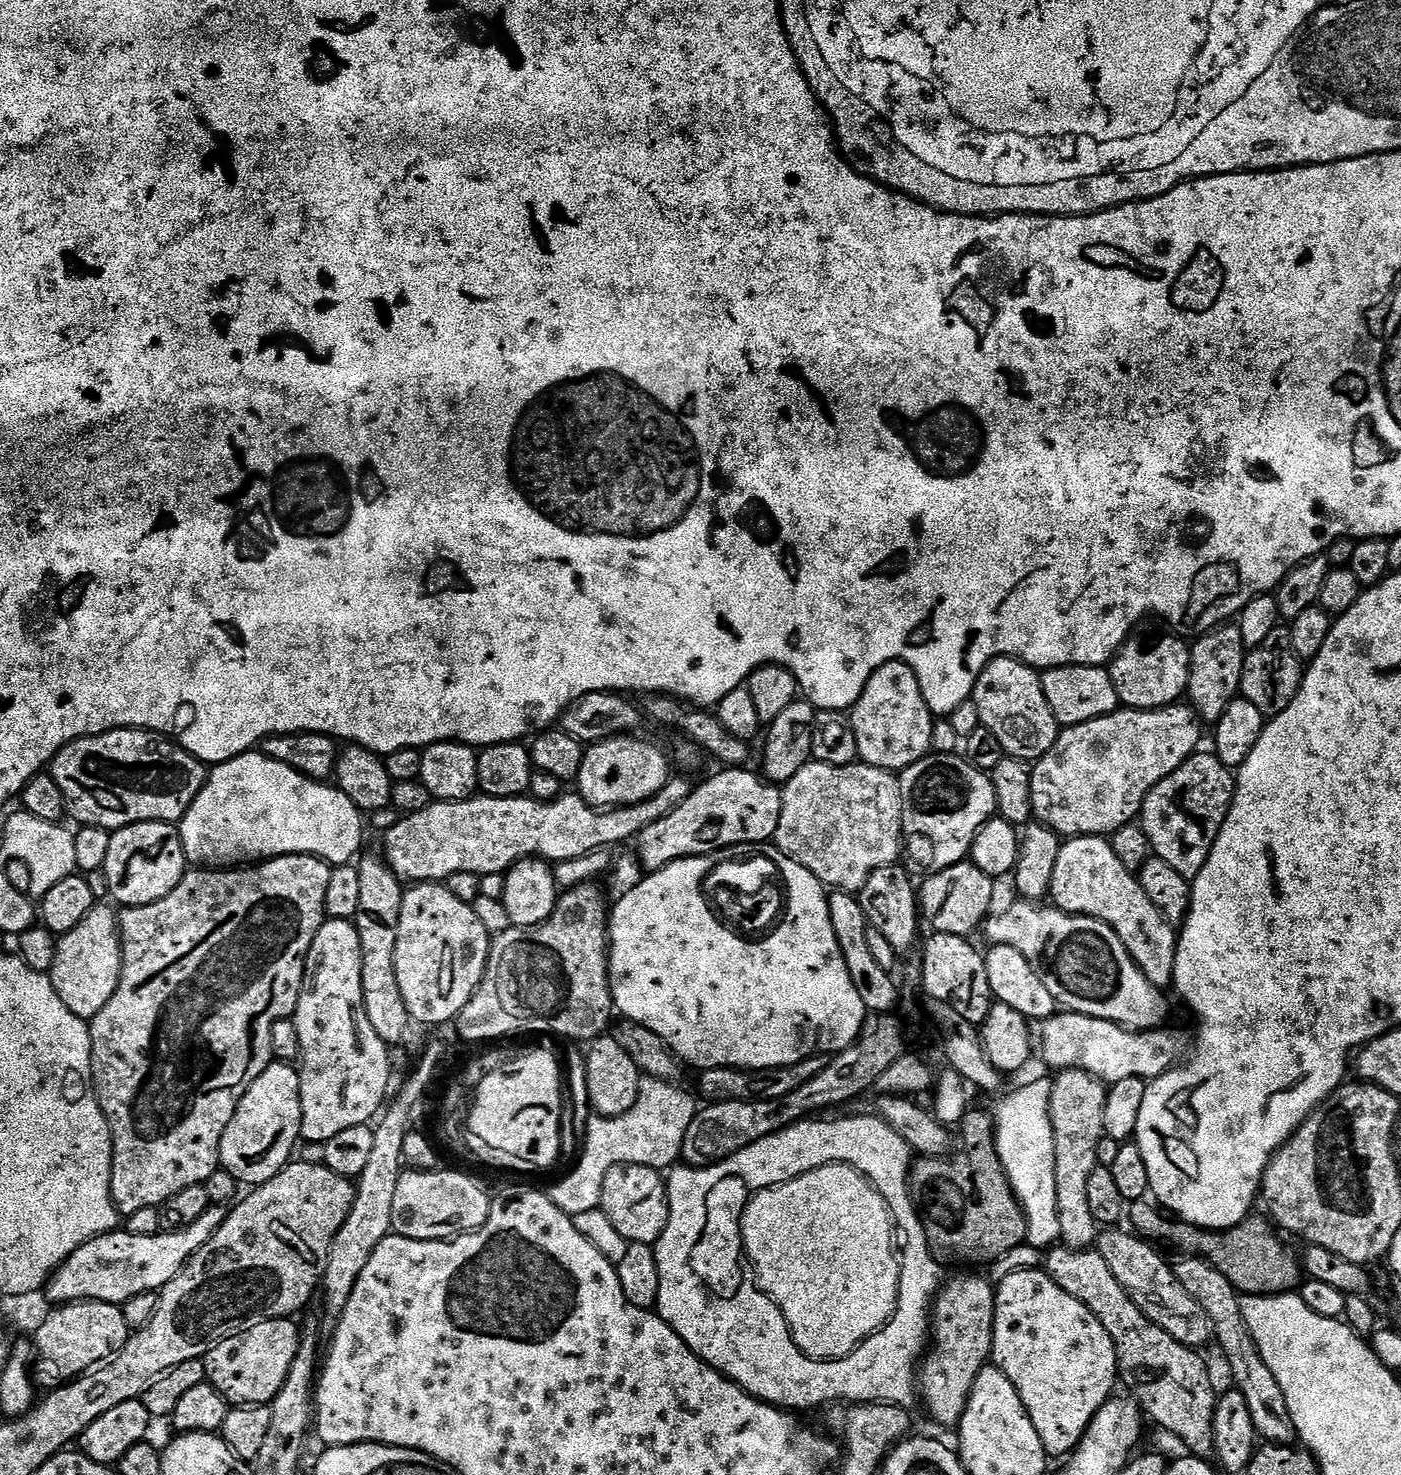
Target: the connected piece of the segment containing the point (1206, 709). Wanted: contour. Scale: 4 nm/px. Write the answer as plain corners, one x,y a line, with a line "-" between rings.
1228,622
1212,629
1211,632
1204,633
1191,645
1190,651
1192,675
1188,677
1186,696
1197,717
1205,725
1214,726
1222,718
1226,706
1230,706
1230,702
1240,696
1242,666
1246,655
1242,634
1235,623

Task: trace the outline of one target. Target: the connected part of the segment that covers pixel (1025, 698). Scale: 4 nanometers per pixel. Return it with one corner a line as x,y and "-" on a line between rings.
1000,656
982,670
970,697
974,706
978,706
978,718
983,728
992,731
998,742
1002,742
1005,753
1015,760
1041,760
1062,731
1054,718
1054,710
1050,710
1050,702
1046,702
1040,678
1037,669
1028,667
1021,660

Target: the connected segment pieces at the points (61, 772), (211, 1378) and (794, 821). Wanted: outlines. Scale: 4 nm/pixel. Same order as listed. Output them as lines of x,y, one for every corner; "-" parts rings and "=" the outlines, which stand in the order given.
116,728
113,732
71,740
52,758
50,774
56,779
58,786
62,786
71,819
76,819
77,825
89,824
115,830
151,820
179,822
204,788
206,766
179,744
171,739
161,738
155,732
145,732
142,728
=
292,1318
263,1320
215,1344
203,1358
207,1383
213,1384
232,1406
271,1404
278,1390
282,1390
286,1374
290,1374
294,1354
298,1354
300,1328
296,1322
=
810,762
806,766
802,766
802,770
798,770
798,774
794,774
794,778
790,778
787,784
783,785
780,797
782,798
782,814
778,818
778,830
774,837
776,848
782,850
782,854
794,858
794,862
806,866
806,870
810,870
810,874
818,877
821,884
827,886
829,889
853,894
859,893
860,888
866,886
866,878
870,878
870,874
874,874
874,870
890,866
901,859
904,827
902,826
900,777
897,773
888,772
884,768
875,768
863,762
847,764
846,766
830,766
829,764

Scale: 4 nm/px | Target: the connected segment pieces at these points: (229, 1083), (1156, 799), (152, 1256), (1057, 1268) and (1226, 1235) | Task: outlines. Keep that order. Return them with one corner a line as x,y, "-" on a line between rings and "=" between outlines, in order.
276,856
273,860
257,862
251,866
237,866
231,870
209,870
197,867
195,870
185,871
184,877
178,882
178,886
174,886
174,890
170,890
170,894
166,894
166,898
162,898
158,902
143,904
137,908
124,908
119,913
120,944
124,948
124,972
120,976
120,985
118,990
114,992
114,998
110,998
110,1002
106,1002
106,1006
102,1006
102,1010
98,1010
98,1014
92,1017
90,1027
92,1029
92,1082
96,1090
96,1097
100,1099
100,1109
104,1112
104,1117
110,1126
110,1134
112,1135
112,1181
110,1182
110,1190
112,1191
114,1206
121,1217
127,1218
130,1214
138,1214
138,1210
160,1208
167,1200
174,1198
174,1194
186,1190
186,1186
204,1185
210,1178
210,1174
214,1174
221,1167
220,1143
222,1142
222,1134
232,1117
233,1107
246,1094
246,1090
254,1082
254,1078
258,1078
258,1074
262,1074
262,1070
266,1070
268,1065
273,1063
272,1027
279,1020
286,1019
287,1021
295,1012
296,1004
299,1002
300,991
304,985
304,963
308,957
310,946
314,942
314,934
318,934
318,930
326,919
326,886
330,882
332,870
333,865
326,863
325,860
319,860
317,856
=
1197,751
1186,762
1182,762
1182,766
1174,770
1174,774
1162,778
1162,782
1158,782
1158,786
1154,786
1154,790
1150,790
1150,794
1144,799
1144,808
1138,817
1148,839
1149,849
1173,870
1178,870
1178,874
1182,874
1182,878
1189,882
1196,879
1202,866
1206,866
1206,858
1222,830
1222,822
1226,822
1226,814
1236,793
1233,769
1226,767
1211,751
1204,751
=
213,1206
189,1228
177,1232
161,1230
155,1236
135,1236
126,1230
96,1236
52,1273
52,1279
46,1285
46,1293
56,1306
73,1304
75,1300
101,1300
107,1304
123,1306
138,1294
159,1292
183,1270
199,1248
210,1242
228,1213
227,1207
=
1053,1247
1046,1256
1046,1271
1054,1283
1062,1286
1066,1294
1078,1298
1106,1326
1106,1334
1114,1342
1119,1379
1132,1391
1129,1392
1131,1399
1139,1404
1141,1413
1170,1435
1177,1436
1191,1455
1211,1457
1214,1452
1212,1413
1216,1410
1218,1391
1212,1385
1208,1364
1200,1357
1201,1353
1179,1344
1166,1330
1150,1322
1134,1306
1126,1290
1118,1286
1118,1278
1110,1274
1110,1266
1106,1266
1100,1252
=
1147,1199
1135,1201
1131,1205
1130,1216
1131,1212
1133,1224
1131,1224
1131,1227
1136,1235
1144,1237
1149,1242
1155,1242
1157,1245
1165,1244
1166,1247
1173,1248
1176,1254
1180,1256
1201,1256
1206,1262
1210,1262
1218,1270
1222,1270
1222,1274
1226,1274
1226,1278
1230,1278
1230,1282
1234,1285
1236,1291
1244,1296
1279,1296
1288,1294
1295,1289
1292,1287
1299,1282
1300,1276
1302,1280
1302,1264
1298,1259
1297,1253
1295,1256
1276,1237
1277,1229
1267,1219
1264,1221
1249,1218
1240,1224
1235,1224
1233,1228
1222,1228
1219,1230
1215,1228
1199,1228
1185,1220
1169,1218
1155,1203
1149,1202

